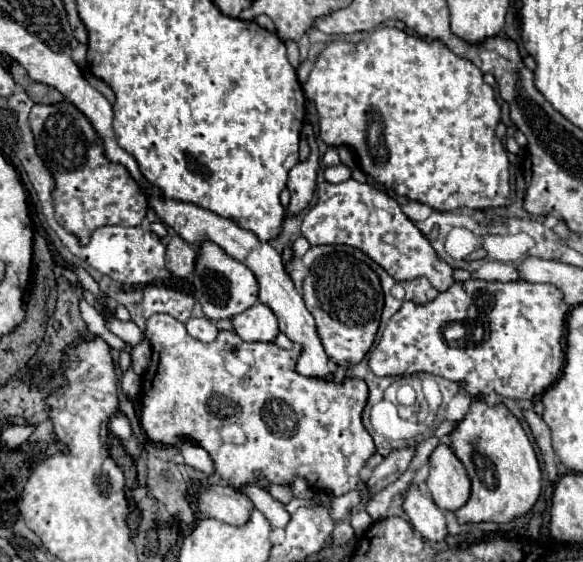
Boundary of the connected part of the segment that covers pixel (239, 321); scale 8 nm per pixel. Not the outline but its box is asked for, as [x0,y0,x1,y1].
[232,302,278,342]

